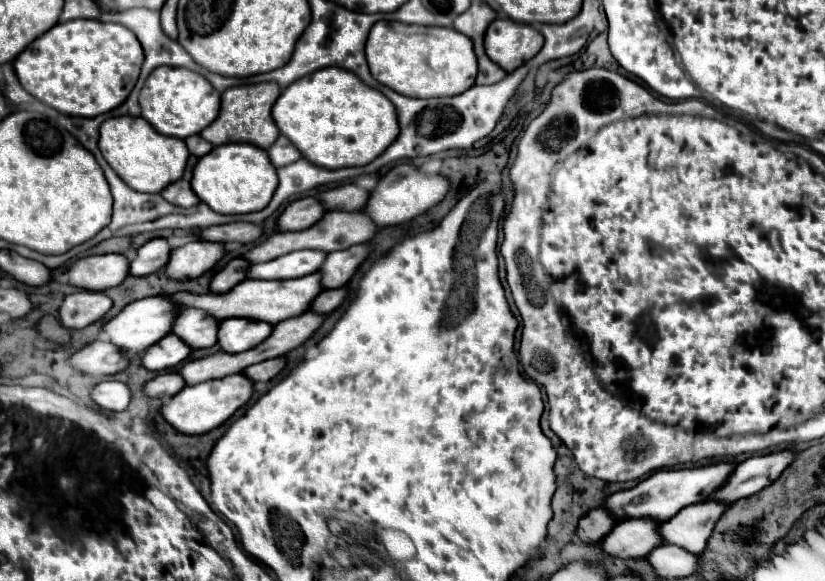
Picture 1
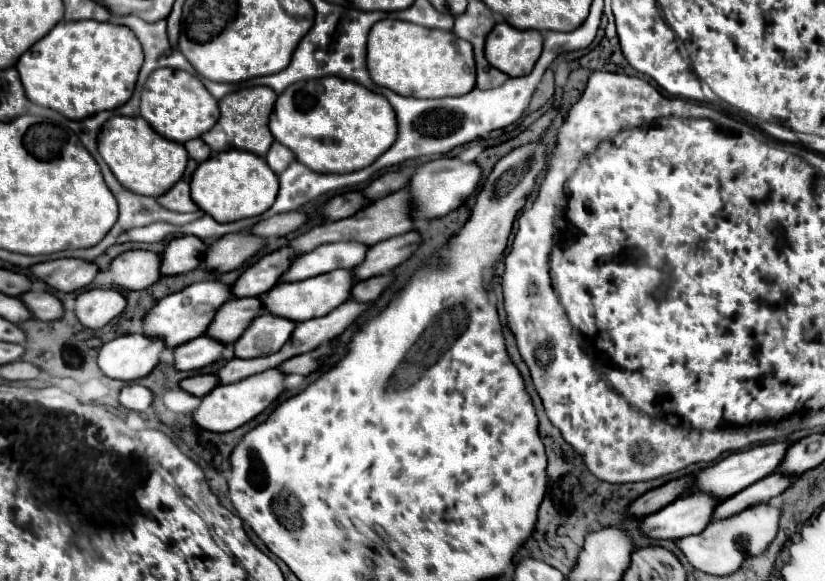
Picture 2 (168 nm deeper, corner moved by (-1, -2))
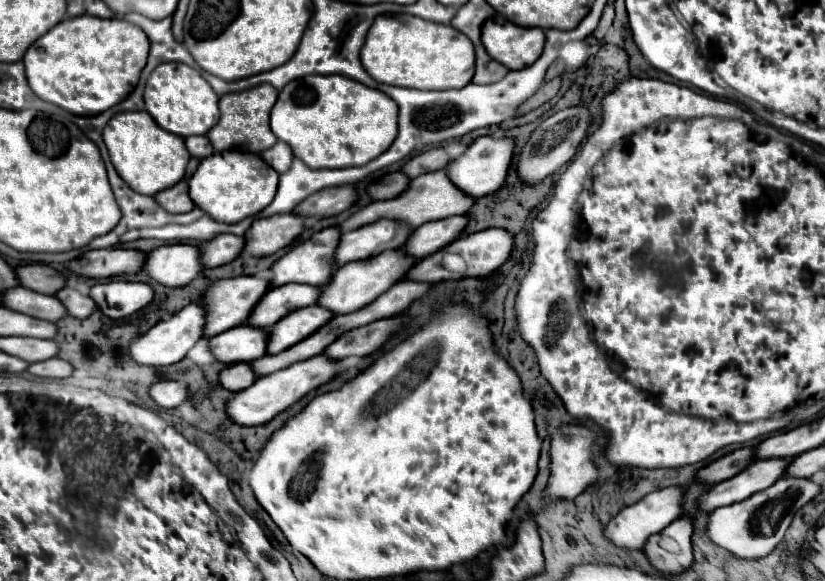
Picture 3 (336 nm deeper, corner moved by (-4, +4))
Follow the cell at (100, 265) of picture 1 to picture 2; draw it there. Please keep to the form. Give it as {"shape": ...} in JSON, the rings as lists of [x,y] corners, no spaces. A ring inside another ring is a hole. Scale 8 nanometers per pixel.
{"shape":[[[131,250],[123,252],[111,260],[109,272],[113,274],[113,282],[125,290],[143,290],[149,288],[159,274],[159,256],[155,252]]]}

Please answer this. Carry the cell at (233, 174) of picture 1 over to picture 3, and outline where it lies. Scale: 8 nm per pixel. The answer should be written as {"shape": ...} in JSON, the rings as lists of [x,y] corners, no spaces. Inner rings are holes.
{"shape":[[[228,150],[216,152],[200,162],[198,170],[188,180],[188,194],[192,202],[216,222],[236,224],[248,216],[256,216],[258,212],[262,212],[274,200],[276,186],[278,172],[270,170],[270,166],[266,166],[266,162],[262,162],[258,154]]]}

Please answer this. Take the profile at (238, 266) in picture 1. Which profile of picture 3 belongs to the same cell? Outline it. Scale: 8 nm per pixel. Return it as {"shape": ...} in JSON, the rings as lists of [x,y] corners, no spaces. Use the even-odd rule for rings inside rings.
{"shape":[[[338,226],[326,228],[322,232],[316,232],[310,240],[300,242],[298,246],[294,246],[288,254],[284,254],[274,266],[274,280],[272,286],[282,286],[282,284],[290,284],[290,282],[298,282],[298,284],[312,284],[312,286],[324,286],[332,280],[336,264],[334,264],[334,252],[340,244],[340,236],[342,230]]]}

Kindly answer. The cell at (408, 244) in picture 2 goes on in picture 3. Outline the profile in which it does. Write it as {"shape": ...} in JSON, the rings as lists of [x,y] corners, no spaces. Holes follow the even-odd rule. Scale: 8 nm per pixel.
{"shape":[[[466,214],[452,216],[436,222],[426,222],[410,236],[406,246],[402,248],[406,254],[414,258],[424,258],[428,254],[434,254],[436,250],[442,250],[444,246],[452,244],[468,226],[470,218]]]}

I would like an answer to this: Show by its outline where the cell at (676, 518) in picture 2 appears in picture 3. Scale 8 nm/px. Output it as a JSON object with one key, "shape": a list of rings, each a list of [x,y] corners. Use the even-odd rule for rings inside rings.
{"shape":[[[764,458],[764,460],[754,460],[742,474],[736,474],[730,480],[724,480],[716,484],[708,494],[700,498],[700,508],[702,510],[716,510],[720,506],[728,506],[732,502],[740,502],[754,492],[766,490],[772,486],[776,480],[786,474],[792,458]]]}

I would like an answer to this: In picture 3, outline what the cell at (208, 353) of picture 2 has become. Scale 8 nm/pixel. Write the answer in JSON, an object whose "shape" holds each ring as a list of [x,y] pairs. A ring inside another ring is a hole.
{"shape":[[[238,326],[212,338],[212,352],[220,362],[252,362],[268,354],[270,334],[256,326]]]}

